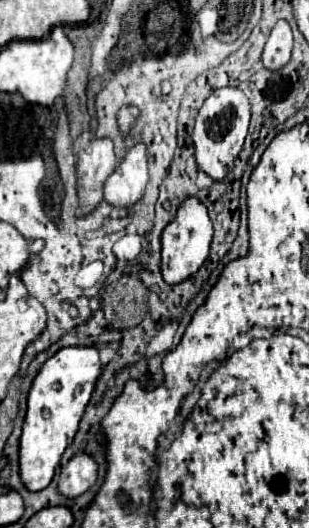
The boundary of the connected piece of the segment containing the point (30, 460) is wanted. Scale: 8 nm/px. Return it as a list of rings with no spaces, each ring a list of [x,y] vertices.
[[[63,347],[49,357],[35,375],[27,397],[27,415],[19,441],[19,475],[29,491],[41,491],[51,483],[63,451],[79,429],[79,421],[101,369],[103,365],[95,347]]]

